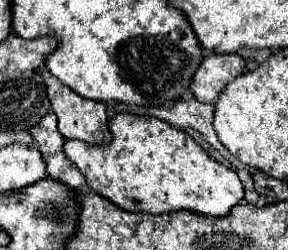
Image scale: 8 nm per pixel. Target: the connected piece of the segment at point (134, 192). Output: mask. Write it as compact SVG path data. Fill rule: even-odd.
M120 112L110 120L110 132L112 132L112 142L106 146L92 146L82 140L66 140L64 154L86 176L88 186L100 196L114 202L118 208L128 212L148 212L148 214L190 210L206 216L226 216L232 206L244 200L244 188L240 178L234 174L234 170L210 158L202 150L202 146L196 144L194 138L184 130L178 130L166 124L164 120L152 116L136 116L136 114Z

